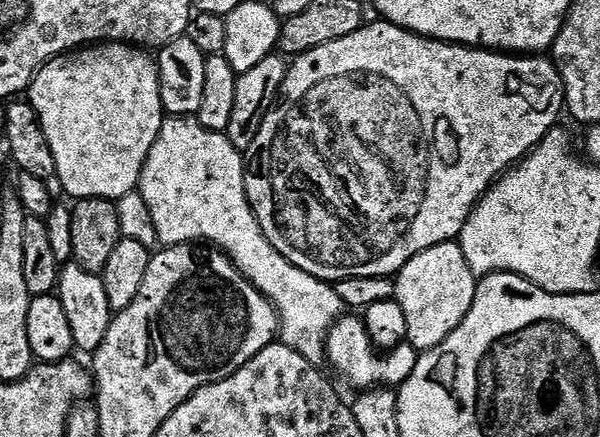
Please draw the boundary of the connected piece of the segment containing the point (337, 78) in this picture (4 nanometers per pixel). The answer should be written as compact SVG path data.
M367 22L363 25L353 41L328 41L328 45L320 45L316 49L305 51L293 60L297 67L323 67L327 72L322 78L322 83L318 83L318 87L310 91L306 115L302 115L298 123L290 123L290 131L286 131L286 135L290 135L294 143L282 143L282 147L278 147L282 155L306 155L306 163L290 163L290 159L282 159L278 167L270 169L268 165L258 161L253 164L254 167L246 176L246 193L251 204L266 203L267 211L261 212L258 220L271 247L282 258L292 261L294 267L317 279L325 279L331 285L337 285L341 279L352 277L393 276L420 252L441 243L457 240L468 217L486 194L486 190L502 178L515 163L526 158L549 131L555 130L557 123L554 122L557 121L558 114L563 114L566 101L561 73L549 58L541 54L503 53L464 47L457 43L443 43L436 39L427 39L425 35L416 35L413 31L405 31L395 23L377 22Z

